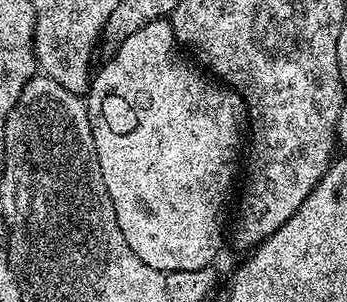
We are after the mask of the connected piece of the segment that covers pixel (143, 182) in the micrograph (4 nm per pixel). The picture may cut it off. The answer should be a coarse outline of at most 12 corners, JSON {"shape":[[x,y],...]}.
{"shape":[[142,26],[86,93],[130,250],[226,240],[246,105]]}

